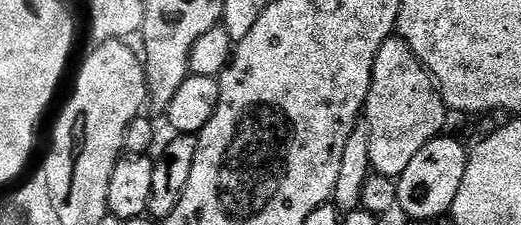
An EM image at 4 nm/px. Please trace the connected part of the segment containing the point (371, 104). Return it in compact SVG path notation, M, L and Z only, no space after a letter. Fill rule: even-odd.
M387 40L374 58L370 94L364 103L363 123L370 126L371 171L378 176L398 178L418 150L445 131L450 109L440 96L436 81L428 75L420 59L405 40Z

